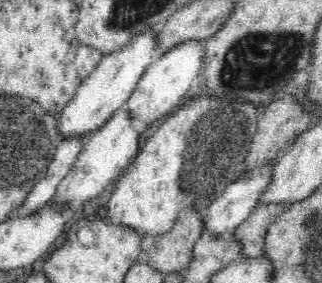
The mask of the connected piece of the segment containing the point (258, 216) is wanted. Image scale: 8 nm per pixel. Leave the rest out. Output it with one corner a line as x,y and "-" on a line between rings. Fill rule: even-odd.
261,204
229,235
240,248
240,257
257,258
262,256
262,246
267,228
278,215
285,211
282,204

